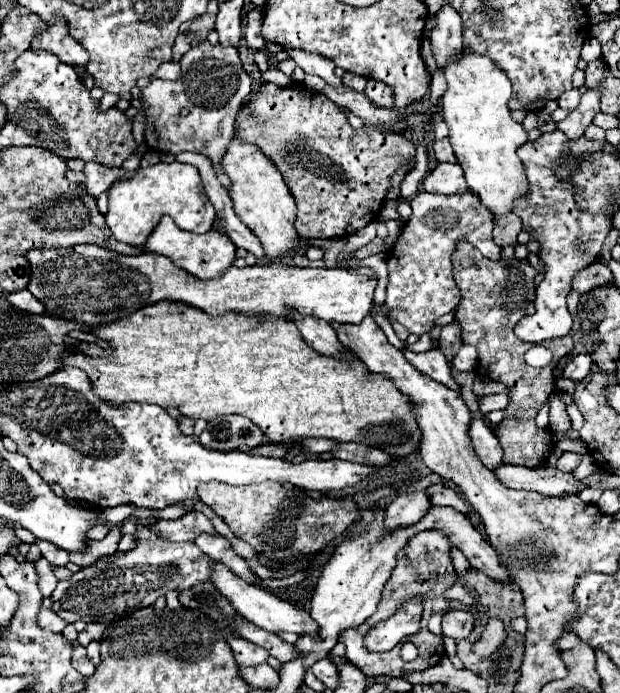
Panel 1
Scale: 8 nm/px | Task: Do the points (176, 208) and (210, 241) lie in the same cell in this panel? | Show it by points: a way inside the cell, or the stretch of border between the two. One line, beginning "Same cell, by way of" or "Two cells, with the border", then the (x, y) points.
Two cells, with the border (143, 248), (145, 242), (147, 242), (153, 230), (161, 221), (161, 218), (166, 215), (169, 215), (181, 230), (187, 232), (204, 234), (216, 227)

